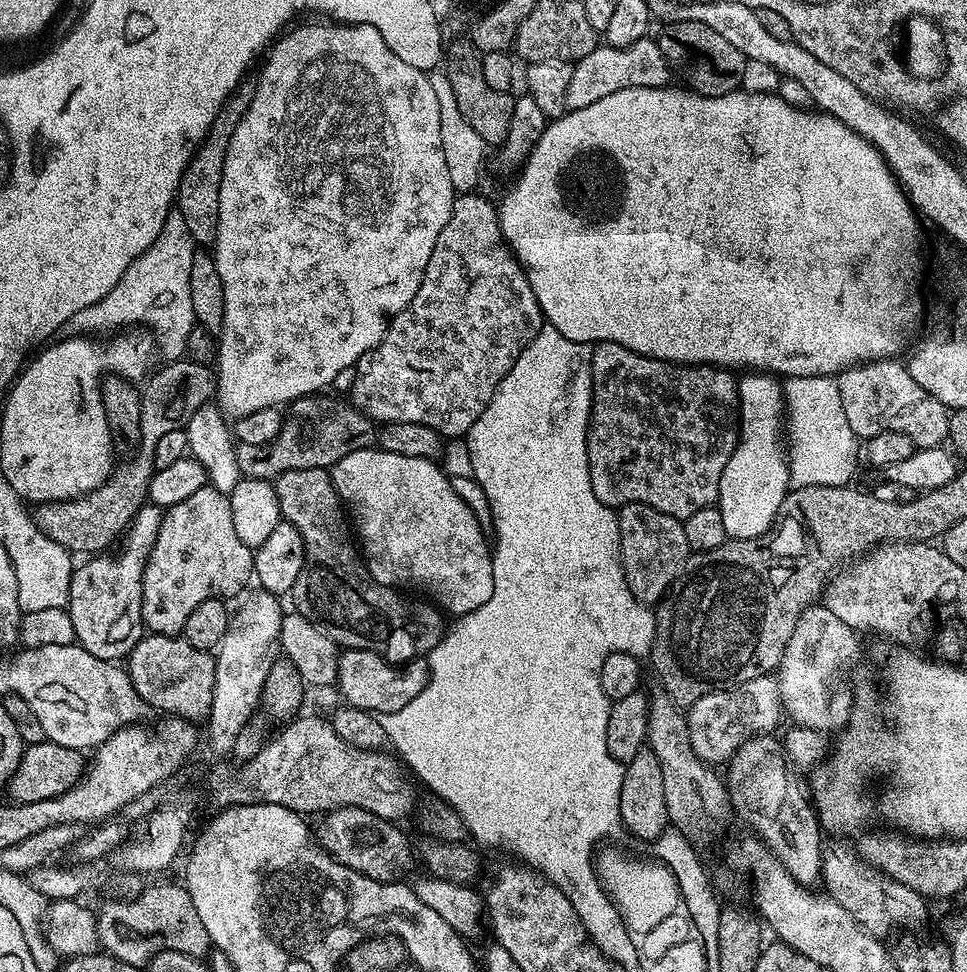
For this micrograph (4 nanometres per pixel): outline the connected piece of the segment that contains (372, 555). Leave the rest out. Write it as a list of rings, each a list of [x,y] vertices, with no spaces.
[[[373,446],[362,450],[354,450],[354,454],[346,454],[346,458],[342,458],[331,468],[330,475],[334,490],[340,496],[340,503],[344,505],[347,515],[350,517],[351,527],[362,545],[362,556],[368,565],[368,572],[374,578],[374,582],[378,582],[387,588],[403,590],[408,594],[421,592],[424,595],[421,597],[427,598],[437,609],[443,610],[449,617],[452,615],[452,618],[469,616],[474,610],[478,610],[478,606],[490,602],[490,594],[494,594],[494,574],[492,573],[492,553],[489,541],[484,541],[484,532],[480,529],[480,524],[476,521],[471,506],[456,493],[457,485],[449,479],[443,467],[436,460],[410,458],[402,454],[381,452],[379,447]]]

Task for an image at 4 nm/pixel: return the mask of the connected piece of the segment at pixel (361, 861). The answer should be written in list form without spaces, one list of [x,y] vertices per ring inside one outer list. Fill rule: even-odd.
[[[354,806],[336,808],[323,817],[324,825],[318,832],[318,843],[329,856],[342,866],[362,874],[366,878],[374,878],[383,884],[395,881],[411,864],[414,864],[414,848],[404,837],[403,827],[391,820],[378,818],[378,814],[370,814],[370,810],[362,810]]]

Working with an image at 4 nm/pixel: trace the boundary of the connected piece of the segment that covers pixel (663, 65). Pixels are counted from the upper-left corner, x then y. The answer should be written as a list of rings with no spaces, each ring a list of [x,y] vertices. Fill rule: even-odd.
[[[652,38],[634,42],[634,46],[629,48],[598,46],[593,52],[586,54],[586,58],[575,61],[570,90],[566,90],[566,102],[569,109],[585,108],[618,90],[663,88],[668,83],[668,60]]]

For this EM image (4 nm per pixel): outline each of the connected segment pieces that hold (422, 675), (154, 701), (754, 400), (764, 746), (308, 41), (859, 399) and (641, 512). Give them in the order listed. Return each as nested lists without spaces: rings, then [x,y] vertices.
[[[350,648],[340,653],[340,665],[336,671],[335,687],[340,688],[344,695],[343,703],[361,712],[383,714],[397,712],[406,707],[428,684],[428,666],[423,659],[416,660],[413,664],[404,664],[395,668],[384,661],[385,657],[378,652]]]
[[[145,634],[126,657],[126,671],[134,690],[153,709],[161,708],[172,718],[183,718],[188,722],[207,721],[212,713],[212,695],[216,678],[216,657],[212,652],[203,652],[190,646],[180,636],[158,636]]]
[[[752,370],[739,377],[736,398],[738,439],[734,454],[730,454],[730,462],[726,462],[726,470],[722,470],[716,504],[722,514],[722,523],[726,526],[728,537],[734,540],[749,540],[770,531],[780,513],[782,502],[790,491],[784,433],[784,386],[777,377]]]
[[[772,734],[747,740],[732,755],[732,759],[726,765],[726,771],[728,801],[732,803],[733,813],[737,817],[740,815],[757,832],[755,835],[764,847],[778,858],[778,862],[788,871],[790,878],[797,880],[803,888],[819,885],[823,866],[822,841],[820,842],[822,825],[805,789],[803,792],[796,781],[797,773],[781,741]]]
[[[320,23],[324,24],[293,27],[275,41],[263,61],[264,69],[260,72],[256,92],[251,93],[250,106],[230,138],[224,159],[222,190],[218,190],[218,234],[214,255],[218,275],[222,277],[222,290],[226,290],[226,314],[224,329],[218,334],[214,396],[221,413],[228,418],[254,414],[256,410],[288,406],[293,400],[319,393],[327,389],[342,370],[355,367],[362,354],[381,347],[392,319],[406,310],[414,294],[418,294],[418,286],[422,286],[430,254],[434,254],[436,249],[438,234],[442,234],[446,222],[450,222],[452,203],[458,195],[450,182],[450,170],[446,170],[438,94],[434,94],[431,75],[402,62],[402,58],[390,50],[374,26]]]
[[[894,358],[887,360],[865,361],[861,365],[853,365],[846,371],[841,372],[836,378],[839,386],[839,394],[842,397],[842,408],[845,411],[846,422],[857,439],[865,440],[880,434],[882,430],[893,430],[905,434],[914,442],[916,448],[941,447],[948,440],[949,409],[934,398],[932,394],[915,382],[910,377],[907,365]]]
[[[645,504],[624,505],[623,508],[619,509],[618,519],[620,522],[620,563],[624,565],[624,575],[628,582],[628,588],[635,594],[636,599],[639,600],[640,603],[649,606],[655,605],[657,602],[664,599],[666,593],[671,589],[673,582],[680,579],[682,573],[685,571],[686,565],[689,563],[690,549],[686,542],[686,530],[684,529],[684,525],[681,521],[675,520],[670,514],[662,514],[662,510],[654,510]]]

